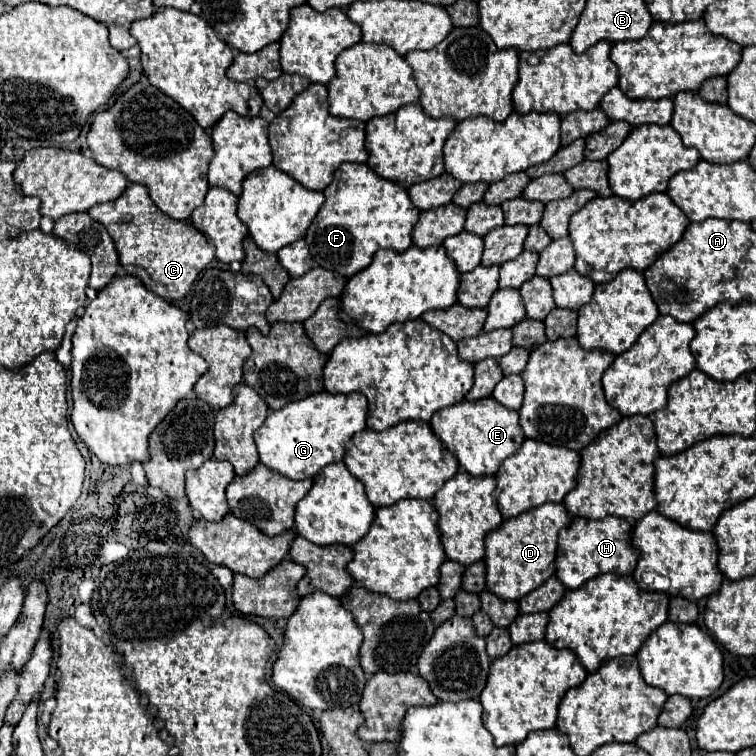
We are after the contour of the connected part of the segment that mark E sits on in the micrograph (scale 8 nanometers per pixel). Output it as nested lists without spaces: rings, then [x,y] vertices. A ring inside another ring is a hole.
[[[485,397],[473,403],[461,401],[453,407],[445,407],[437,411],[429,423],[433,433],[449,447],[459,465],[471,475],[495,475],[501,463],[525,441],[519,425],[519,413],[505,409],[499,401],[493,401],[493,397]]]

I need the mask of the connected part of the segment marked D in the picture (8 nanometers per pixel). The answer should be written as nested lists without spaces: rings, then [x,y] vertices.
[[[547,502],[541,509],[521,513],[521,517],[505,519],[505,523],[491,531],[485,539],[485,565],[487,565],[487,591],[497,593],[505,601],[517,601],[543,585],[555,575],[557,557],[557,535],[569,527],[571,515],[563,503]]]

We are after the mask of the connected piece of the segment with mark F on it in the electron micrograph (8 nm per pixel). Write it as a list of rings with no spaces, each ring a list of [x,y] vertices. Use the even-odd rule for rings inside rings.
[[[343,163],[333,177],[333,183],[323,191],[325,203],[307,229],[305,241],[317,265],[339,275],[353,277],[369,267],[377,249],[405,251],[413,239],[413,225],[419,209],[409,201],[405,187],[377,177],[365,163]]]

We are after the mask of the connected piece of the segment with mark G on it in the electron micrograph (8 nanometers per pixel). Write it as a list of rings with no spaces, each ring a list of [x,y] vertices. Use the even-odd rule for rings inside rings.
[[[327,391],[293,401],[279,411],[271,411],[265,423],[255,431],[259,459],[271,471],[293,481],[315,477],[325,465],[345,457],[351,437],[367,427],[367,397],[361,393],[331,395]]]

